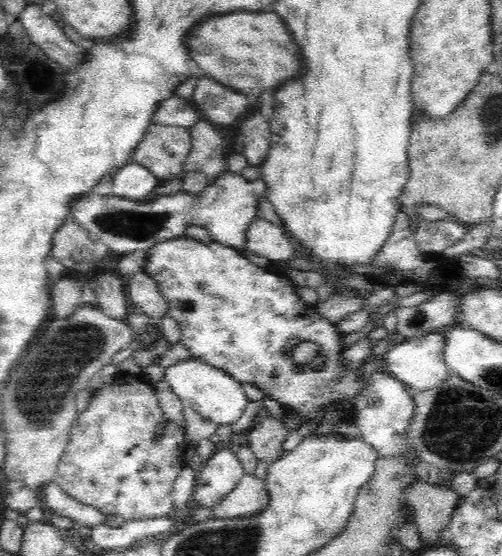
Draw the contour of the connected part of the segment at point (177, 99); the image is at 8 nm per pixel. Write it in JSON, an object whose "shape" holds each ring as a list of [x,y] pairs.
{"shape":[[[176,94],[170,99],[164,99],[162,103],[158,103],[158,107],[152,115],[154,124],[168,124],[185,128],[191,128],[198,119],[202,118],[191,101]]]}

